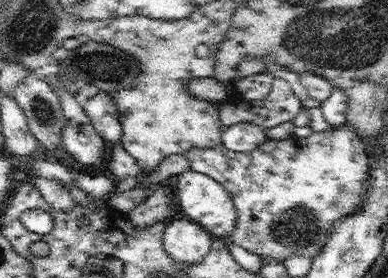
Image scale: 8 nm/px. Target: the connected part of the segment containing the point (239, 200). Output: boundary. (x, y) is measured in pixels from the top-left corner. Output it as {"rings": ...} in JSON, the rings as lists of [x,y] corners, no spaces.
{"rings":[[[347,121],[339,128],[312,132],[309,137],[266,140],[253,152],[233,152],[222,144],[217,147],[193,147],[186,152],[191,170],[215,179],[231,195],[236,210],[235,230],[229,241],[256,253],[284,261],[292,255],[303,255],[311,261],[325,246],[331,226],[347,215],[354,215],[362,209],[367,198],[368,155],[367,146],[357,134],[355,126]]]}

